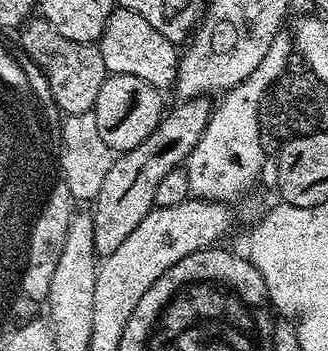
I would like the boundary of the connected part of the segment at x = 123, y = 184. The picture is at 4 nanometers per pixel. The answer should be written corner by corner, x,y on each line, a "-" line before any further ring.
208,97
184,99
173,110
168,109
157,130
133,150
120,153
111,163
108,174
101,184
101,189
93,201
92,216
93,238
96,253
108,256
121,246
155,205
155,196
161,178
170,170
180,167
192,152
193,146
200,141
211,113

